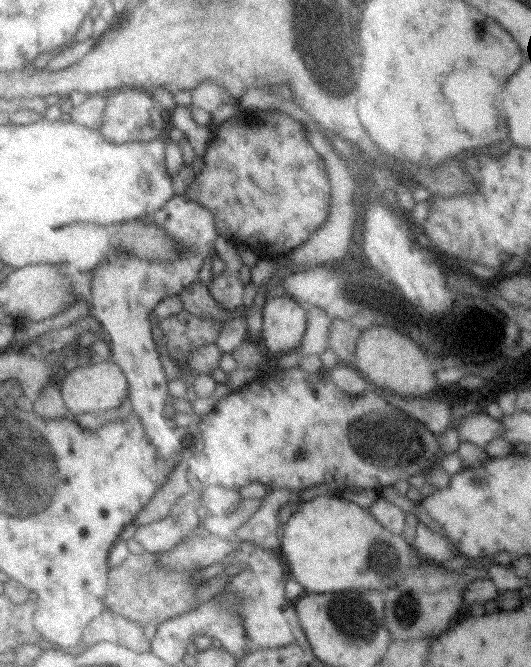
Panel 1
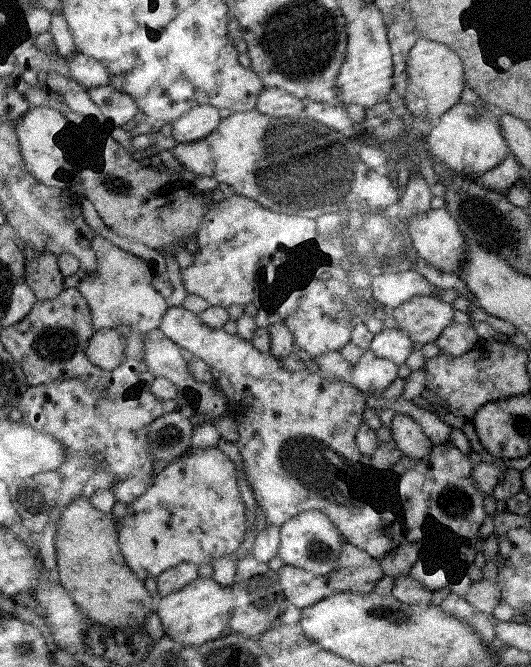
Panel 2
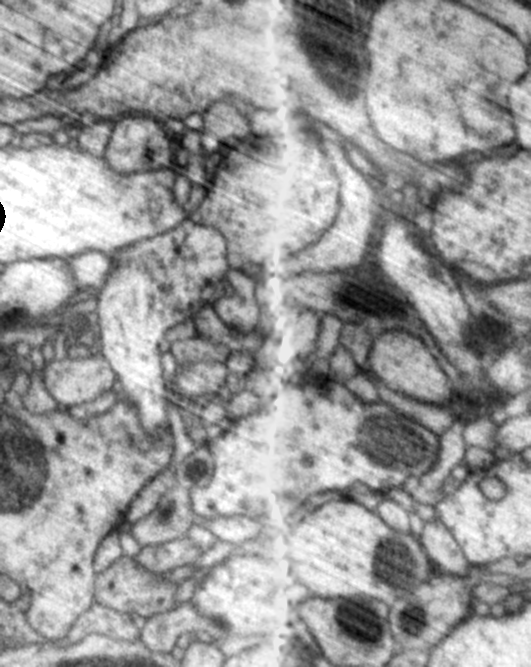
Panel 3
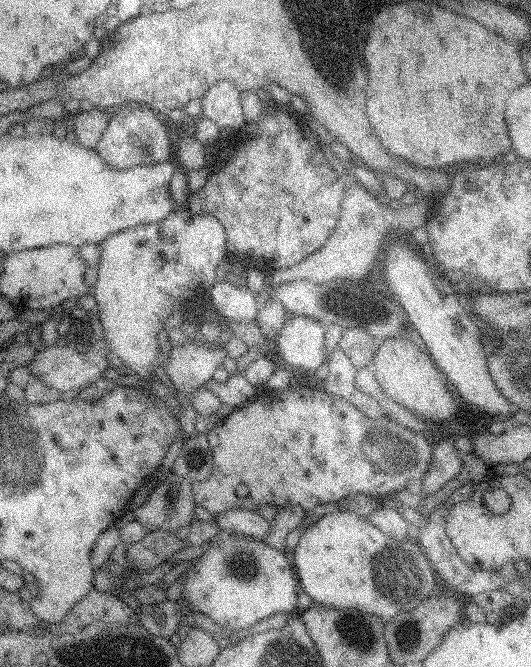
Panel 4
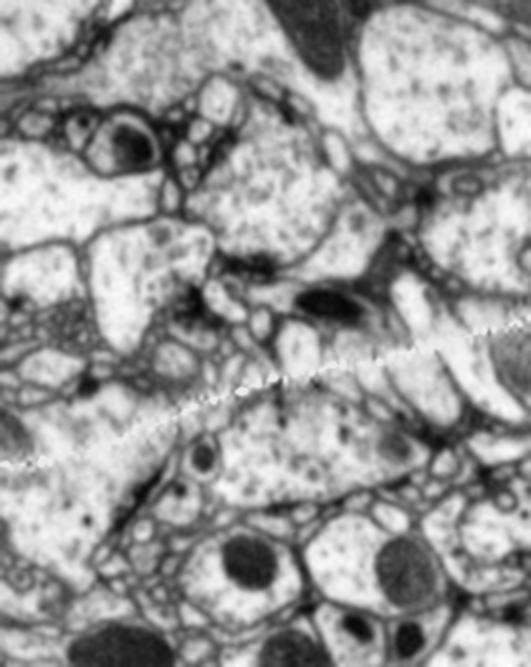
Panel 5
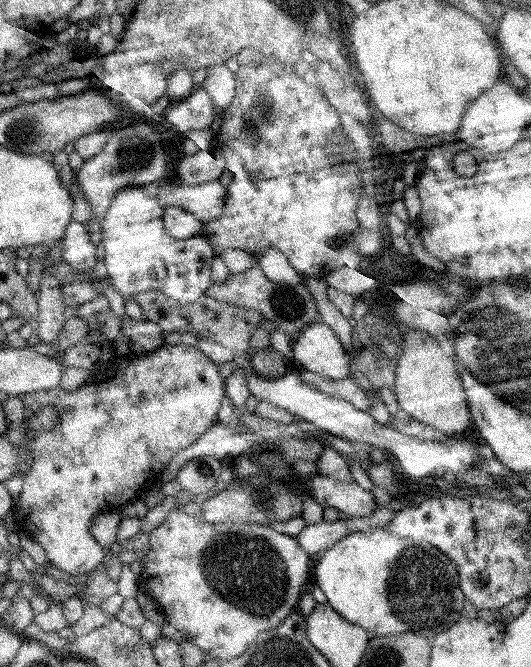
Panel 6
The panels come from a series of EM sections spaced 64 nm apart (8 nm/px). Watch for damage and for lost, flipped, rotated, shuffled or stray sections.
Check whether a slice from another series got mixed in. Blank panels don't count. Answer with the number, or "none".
2

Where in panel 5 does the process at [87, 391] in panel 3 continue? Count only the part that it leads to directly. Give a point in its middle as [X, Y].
[49, 367]

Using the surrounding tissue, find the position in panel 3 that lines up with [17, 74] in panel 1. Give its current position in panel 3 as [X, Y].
[27, 99]

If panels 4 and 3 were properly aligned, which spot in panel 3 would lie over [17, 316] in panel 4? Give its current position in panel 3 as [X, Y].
[17, 326]

